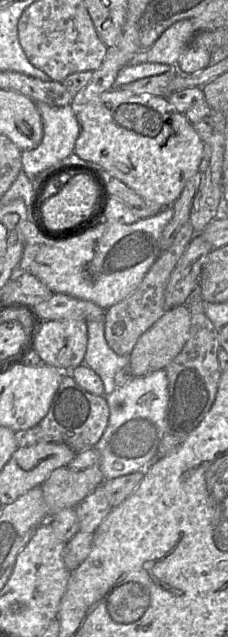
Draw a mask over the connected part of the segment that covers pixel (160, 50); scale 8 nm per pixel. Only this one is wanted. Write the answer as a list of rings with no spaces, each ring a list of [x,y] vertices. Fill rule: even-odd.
[[[190,19],[180,20],[167,28],[151,48],[136,53],[128,65],[160,63],[176,66],[197,33]]]

